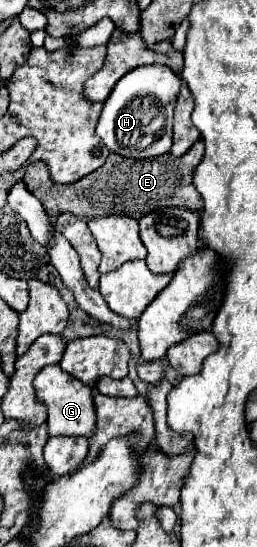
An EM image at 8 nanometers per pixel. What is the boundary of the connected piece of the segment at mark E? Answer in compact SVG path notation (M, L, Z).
M202 137L188 149L186 155L172 157L170 153L166 153L160 155L160 161L126 159L122 155L110 153L100 169L70 185L56 185L54 181L50 181L46 165L42 161L36 161L26 167L24 185L30 193L34 193L34 197L42 201L46 213L52 217L60 213L74 213L80 219L94 219L112 213L112 215L128 215L132 219L140 219L162 207L186 207L200 213L202 201L200 201L200 193L196 193L196 187L192 185L192 177L202 157L204 157Z

